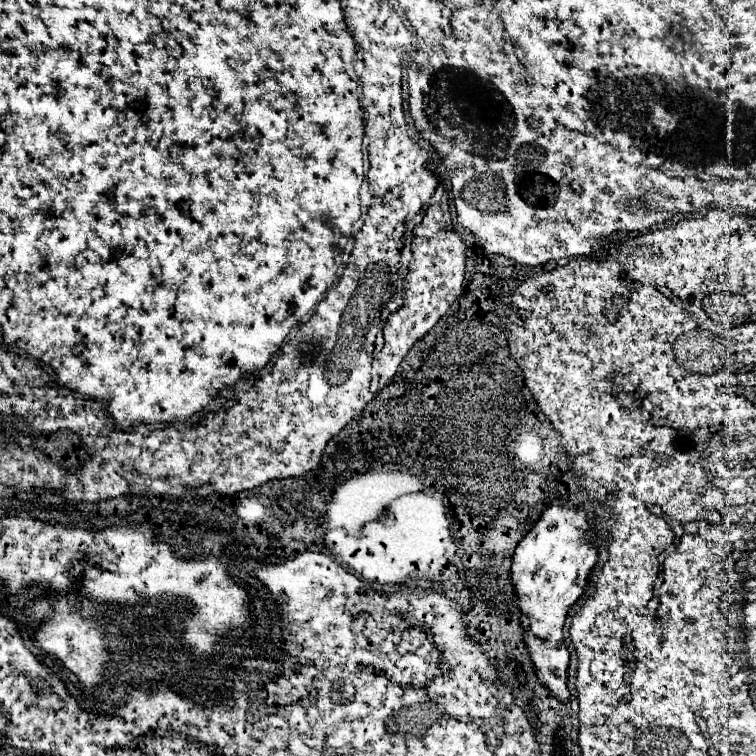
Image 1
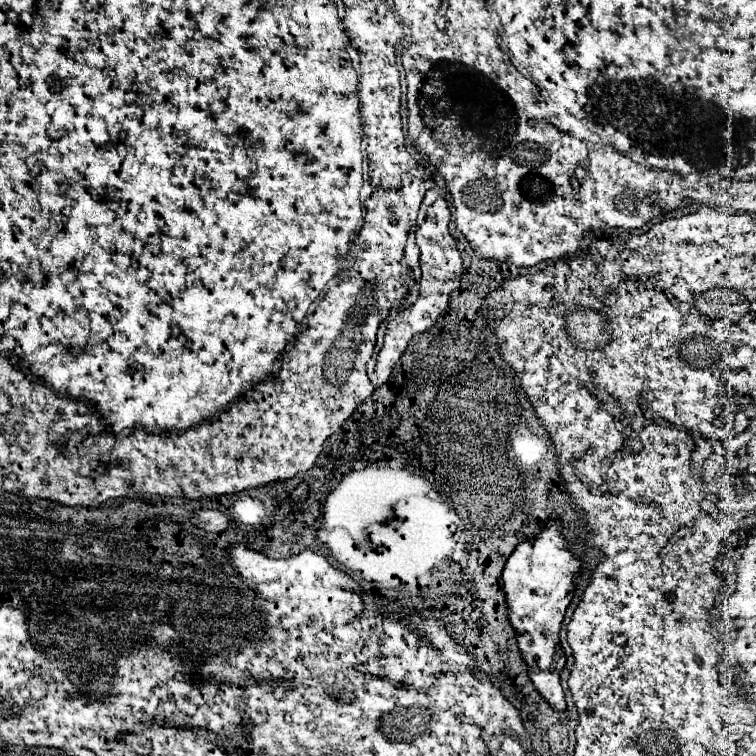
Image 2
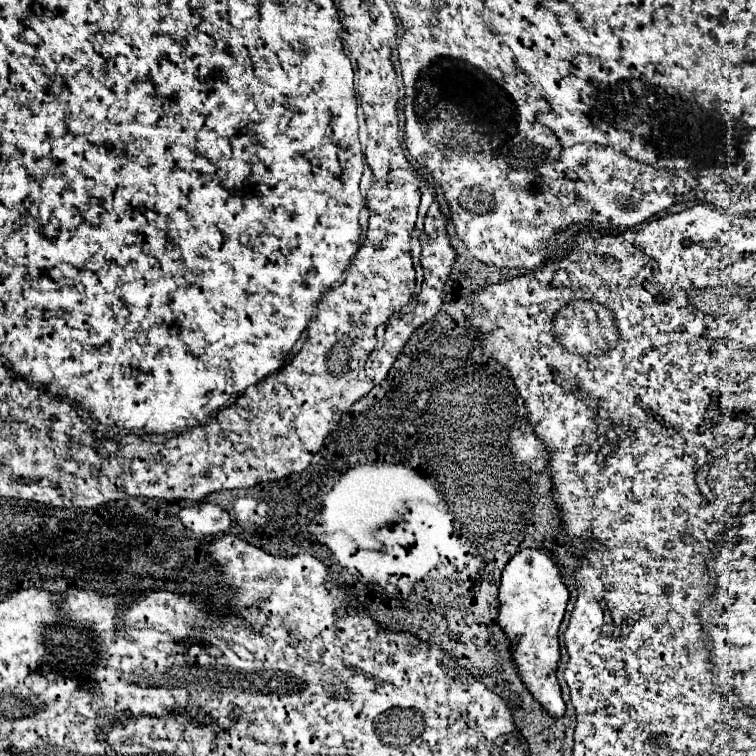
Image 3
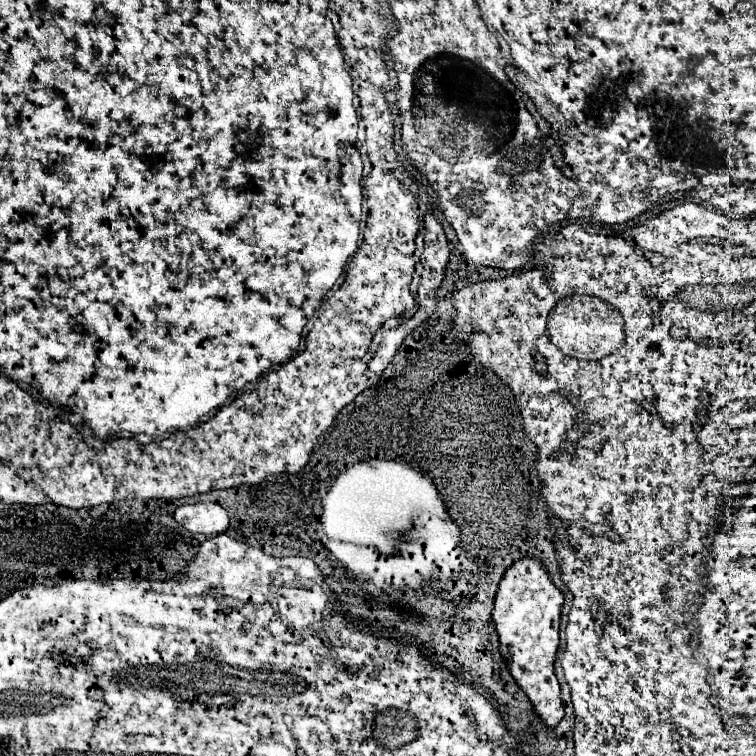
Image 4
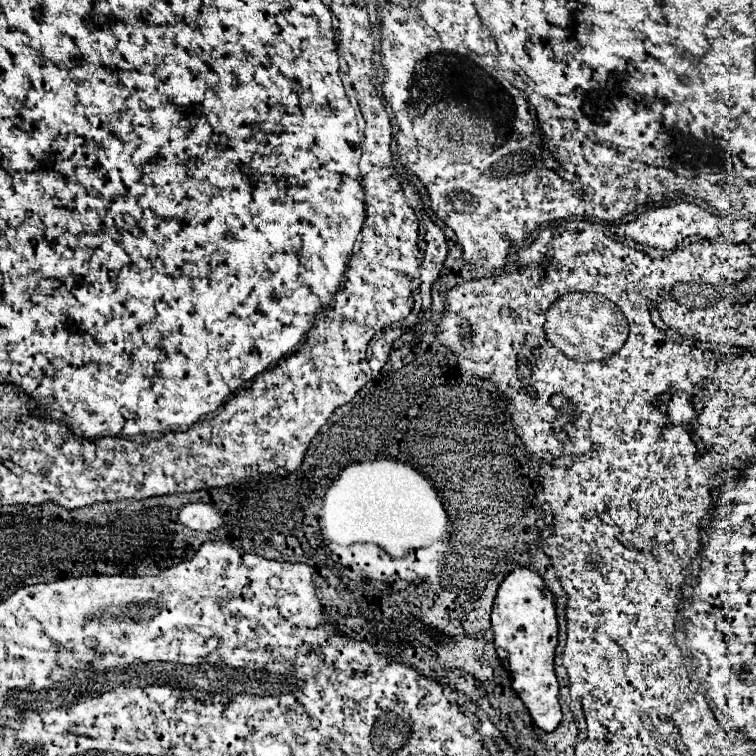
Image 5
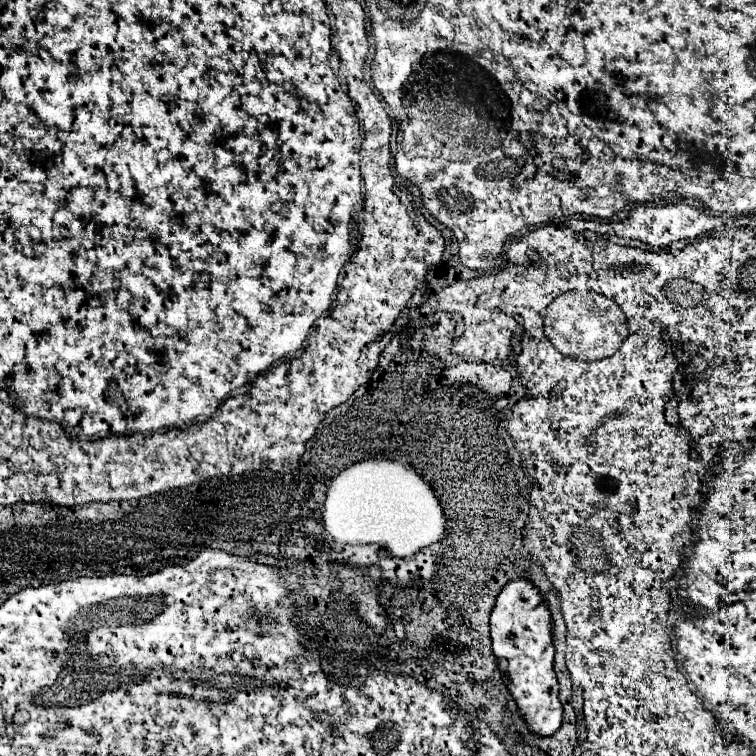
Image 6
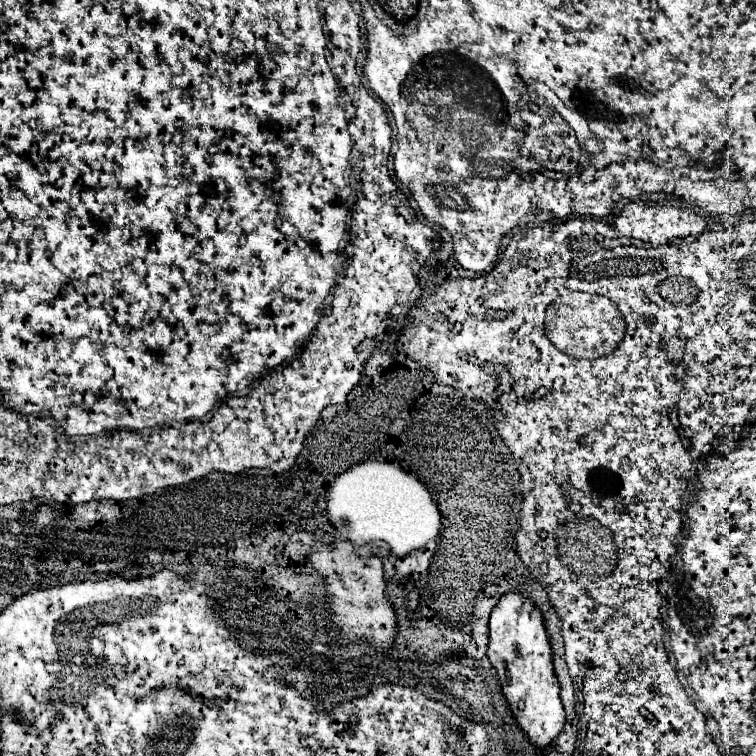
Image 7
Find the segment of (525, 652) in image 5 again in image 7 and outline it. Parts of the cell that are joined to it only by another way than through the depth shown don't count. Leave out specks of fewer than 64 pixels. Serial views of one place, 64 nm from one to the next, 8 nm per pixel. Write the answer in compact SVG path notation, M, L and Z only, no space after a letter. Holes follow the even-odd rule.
M506 592L492 610L488 658L498 672L502 692L518 720L518 726L538 748L546 748L552 738L558 736L566 718L560 700L560 684L552 666L552 648L544 618L526 592Z

